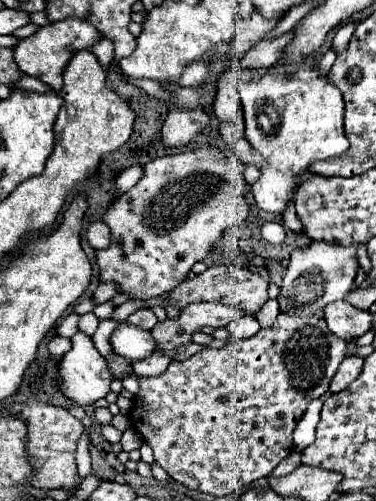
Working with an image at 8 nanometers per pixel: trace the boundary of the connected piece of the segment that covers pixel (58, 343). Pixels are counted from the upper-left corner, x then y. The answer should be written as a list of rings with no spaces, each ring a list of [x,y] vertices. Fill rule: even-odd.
[[[55,336],[49,344],[47,344],[51,356],[63,356],[65,352],[71,350],[71,340],[69,338],[63,338],[63,336]]]

